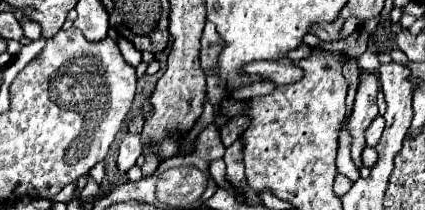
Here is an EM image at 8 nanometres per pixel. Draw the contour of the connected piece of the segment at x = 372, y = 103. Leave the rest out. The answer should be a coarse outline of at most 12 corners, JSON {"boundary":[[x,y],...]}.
{"boundary":[[377,76],[359,82],[347,132],[351,160],[361,170],[365,130],[379,114]]}

